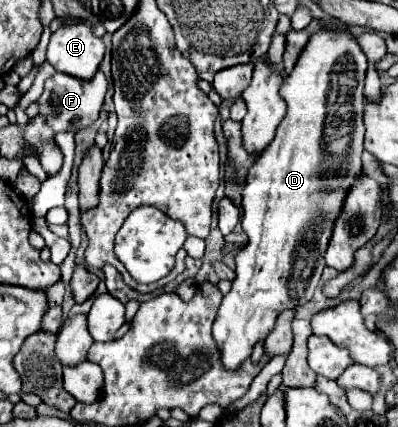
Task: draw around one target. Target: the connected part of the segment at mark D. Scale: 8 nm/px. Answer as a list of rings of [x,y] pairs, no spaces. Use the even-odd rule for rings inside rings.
[[[327,26],[309,36],[293,72],[281,86],[287,114],[277,128],[275,140],[261,152],[245,176],[241,222],[249,244],[235,256],[237,276],[231,292],[223,296],[213,324],[213,338],[221,346],[221,362],[229,370],[239,368],[251,356],[255,342],[273,330],[283,310],[303,306],[313,298],[325,268],[325,250],[333,234],[333,224],[343,210],[347,192],[361,176],[361,154],[365,150],[365,124],[359,110],[349,154],[341,156],[341,166],[333,174],[323,170],[329,154],[321,150],[327,98],[333,78],[343,78],[341,82],[345,84],[341,86],[349,86],[349,90],[363,90],[365,72],[367,58],[353,34],[345,26]]]

